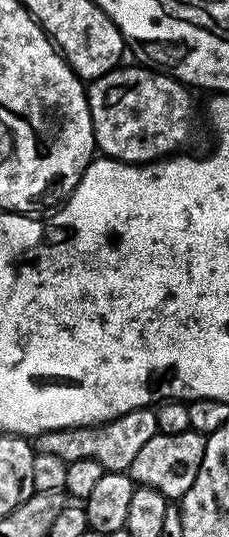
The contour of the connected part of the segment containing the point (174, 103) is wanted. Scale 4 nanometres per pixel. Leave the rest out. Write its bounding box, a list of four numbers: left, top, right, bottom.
[86,63,195,165]

